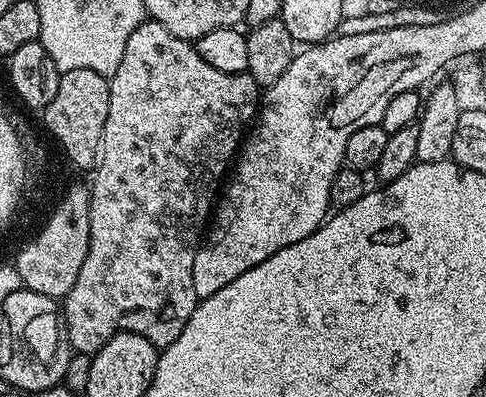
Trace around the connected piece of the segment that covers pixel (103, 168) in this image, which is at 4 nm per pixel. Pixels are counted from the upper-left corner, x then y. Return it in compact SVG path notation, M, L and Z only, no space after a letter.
M143 20L128 36L120 68L109 79L108 120L104 120L94 183L88 186L88 254L84 264L80 264L76 284L72 284L60 306L69 349L91 356L119 330L136 332L159 348L172 344L184 332L188 316L192 316L200 301L196 288L192 288L192 260L211 217L220 183L227 177L244 131L260 106L260 87L249 72L233 74L212 68L208 60L198 55L197 45L172 36L164 24L153 20Z

